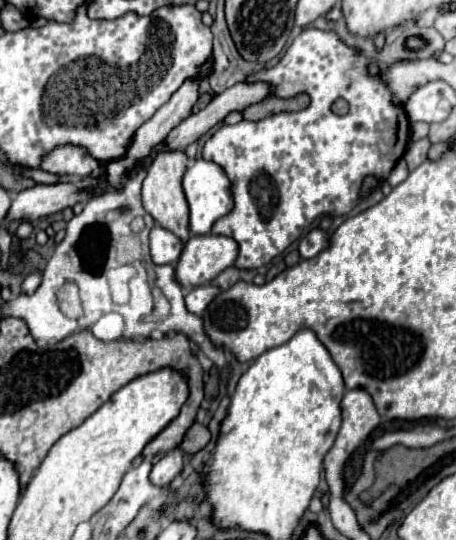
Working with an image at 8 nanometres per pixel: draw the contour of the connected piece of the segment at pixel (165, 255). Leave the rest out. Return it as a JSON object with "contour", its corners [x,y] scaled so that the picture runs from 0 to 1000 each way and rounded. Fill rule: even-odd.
{"contour":[[[340,419],[331,426],[331,478],[340,489],[379,489],[393,481],[401,448],[371,426]]]}

